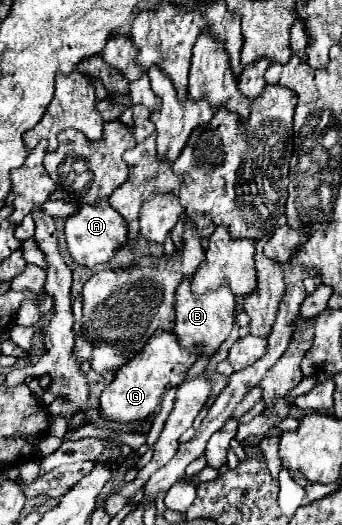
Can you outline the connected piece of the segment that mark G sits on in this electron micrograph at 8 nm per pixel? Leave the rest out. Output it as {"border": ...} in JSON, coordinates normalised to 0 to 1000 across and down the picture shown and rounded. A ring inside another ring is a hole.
{"border":[[[456,629],[456,636],[444,636],[427,659],[339,709],[333,728],[310,735],[292,758],[298,796],[316,804],[392,804],[433,796],[468,773],[480,747],[509,735],[526,735],[544,724],[544,712],[579,686],[579,678],[579,659],[544,667],[520,655],[515,636],[503,629]]]}

